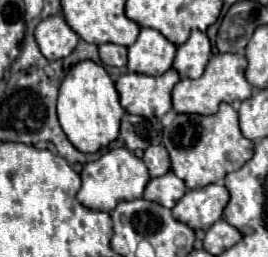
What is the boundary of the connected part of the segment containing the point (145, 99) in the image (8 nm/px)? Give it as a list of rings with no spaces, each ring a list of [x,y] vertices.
[[[177,70],[161,76],[145,76],[137,72],[121,74],[115,82],[121,106],[129,114],[163,118],[171,110],[171,90],[179,82]]]

